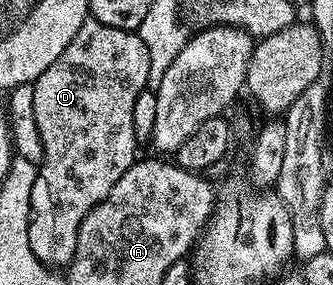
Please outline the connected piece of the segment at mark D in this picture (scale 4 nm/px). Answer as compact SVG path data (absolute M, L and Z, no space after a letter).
M90 17L82 29L74 33L74 41L62 49L58 61L54 61L54 65L50 65L50 69L46 69L46 73L42 73L31 84L32 119L40 134L44 160L38 163L28 232L30 249L34 249L34 257L38 257L45 267L68 267L75 255L79 226L83 219L106 198L118 179L137 161L134 101L138 101L138 93L148 87L149 77L150 53L146 53L146 45L139 33L114 29Z

